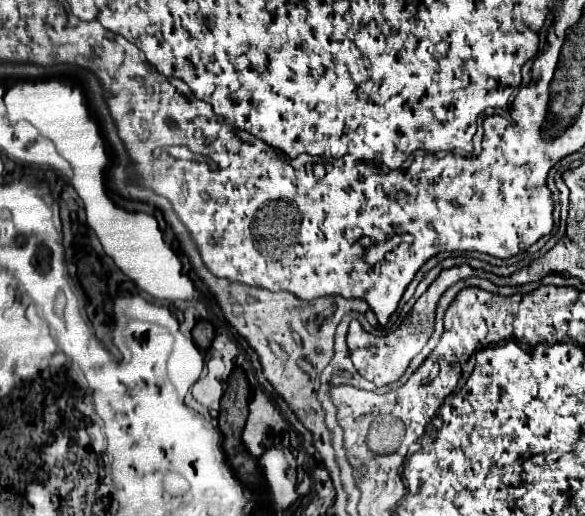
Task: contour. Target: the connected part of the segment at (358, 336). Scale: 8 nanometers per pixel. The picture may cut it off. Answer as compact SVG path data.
M451 267L451 269L443 269L441 275L431 283L431 287L415 301L413 309L409 311L409 315L401 321L399 329L385 335L385 337L375 337L371 333L367 333L359 321L351 321L349 325L349 333L347 333L347 345L349 345L349 353L351 353L351 361L355 365L355 369L369 379L371 383L375 383L377 387L395 383L407 369L409 361L423 349L423 345L429 341L431 333L433 333L433 321L435 321L435 307L439 297L445 293L447 287L451 287L453 283L457 283L461 279L459 275L459 267Z

